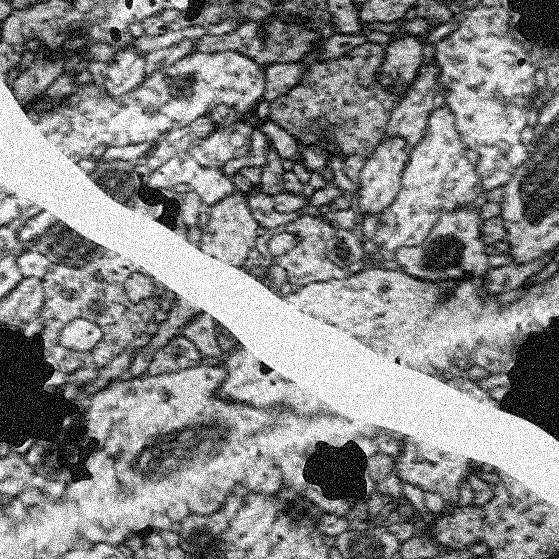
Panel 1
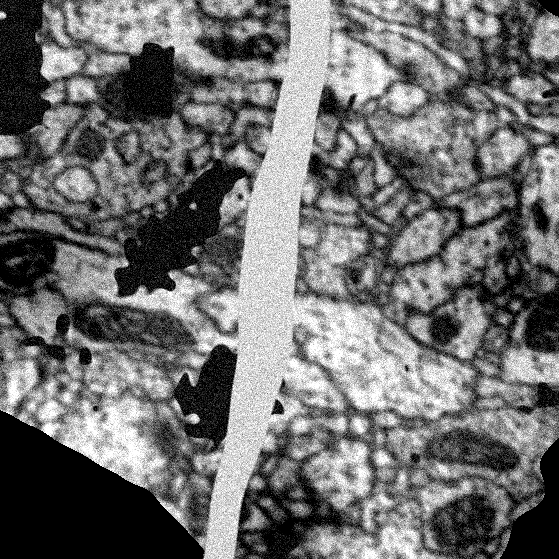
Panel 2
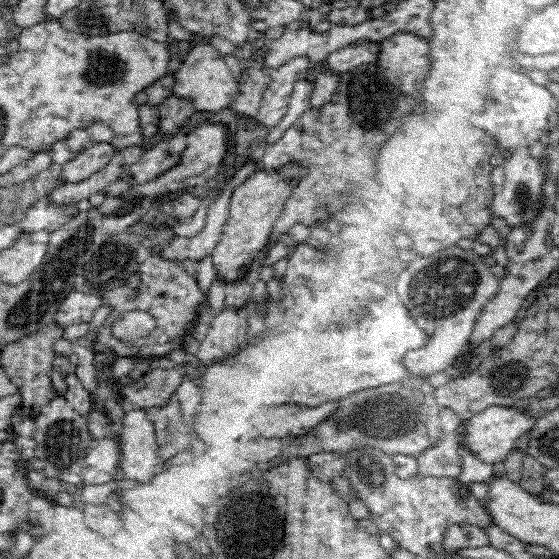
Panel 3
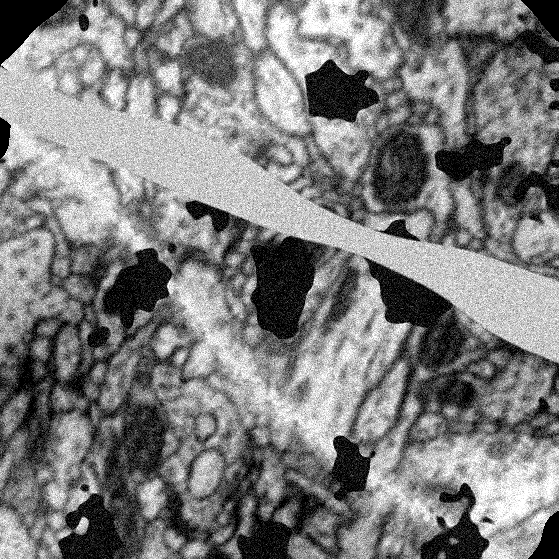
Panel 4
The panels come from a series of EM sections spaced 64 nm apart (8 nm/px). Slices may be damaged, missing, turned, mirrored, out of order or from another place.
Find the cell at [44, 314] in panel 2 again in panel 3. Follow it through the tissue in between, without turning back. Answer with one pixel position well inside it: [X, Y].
[139, 456]

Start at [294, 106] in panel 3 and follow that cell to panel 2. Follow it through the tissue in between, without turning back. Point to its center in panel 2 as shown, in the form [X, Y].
[475, 99]

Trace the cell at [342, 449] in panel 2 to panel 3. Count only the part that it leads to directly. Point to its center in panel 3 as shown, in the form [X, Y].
[491, 435]

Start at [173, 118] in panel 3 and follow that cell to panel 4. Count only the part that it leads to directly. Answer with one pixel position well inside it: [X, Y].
[82, 258]

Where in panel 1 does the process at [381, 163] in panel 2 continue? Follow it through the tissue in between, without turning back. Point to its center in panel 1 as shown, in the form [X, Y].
[317, 159]

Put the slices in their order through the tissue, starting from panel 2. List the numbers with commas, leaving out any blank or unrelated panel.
2, 1, 4, 3

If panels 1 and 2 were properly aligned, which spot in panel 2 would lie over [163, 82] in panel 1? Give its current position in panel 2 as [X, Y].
[250, 35]

